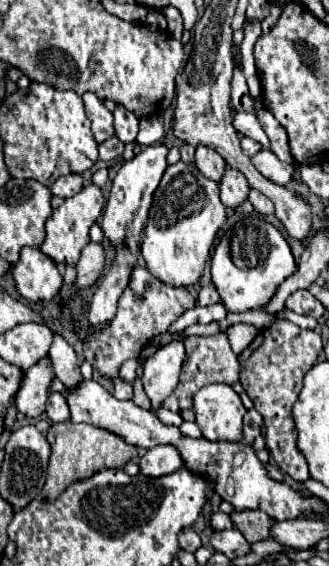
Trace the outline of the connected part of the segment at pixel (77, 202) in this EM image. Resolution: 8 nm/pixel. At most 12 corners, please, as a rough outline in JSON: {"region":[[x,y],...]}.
{"region":[[94,184],[66,198],[46,222],[40,250],[58,266],[76,264],[102,216]]}

